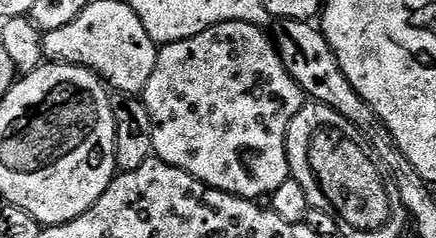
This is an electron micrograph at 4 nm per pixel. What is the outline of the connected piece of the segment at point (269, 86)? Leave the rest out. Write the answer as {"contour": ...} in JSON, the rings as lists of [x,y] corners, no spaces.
{"contour":[[[227,21],[226,23],[218,23],[190,39],[182,39],[178,43],[159,46],[154,63],[154,75],[150,75],[150,83],[146,83],[142,94],[142,100],[152,124],[152,151],[159,160],[186,171],[194,179],[198,179],[202,184],[208,185],[212,189],[249,199],[267,198],[275,189],[282,187],[282,183],[289,181],[288,131],[292,127],[293,119],[302,112],[306,105],[304,88],[293,79],[290,71],[286,71],[280,53],[276,49],[275,40],[269,34],[267,37],[264,32],[265,30],[261,26],[251,25],[245,21]]]}

